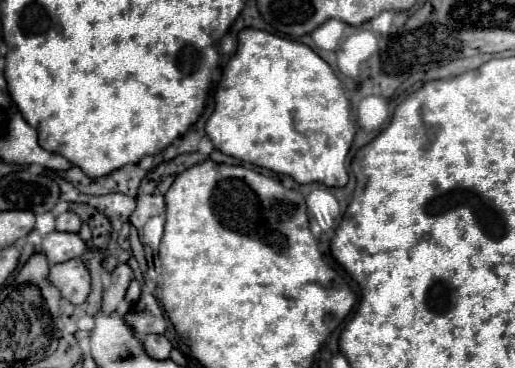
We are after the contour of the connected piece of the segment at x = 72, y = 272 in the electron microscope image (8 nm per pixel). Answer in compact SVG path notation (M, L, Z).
M77 259L53 265L49 271L49 281L61 291L65 299L75 305L83 303L91 291L91 275L87 267Z

